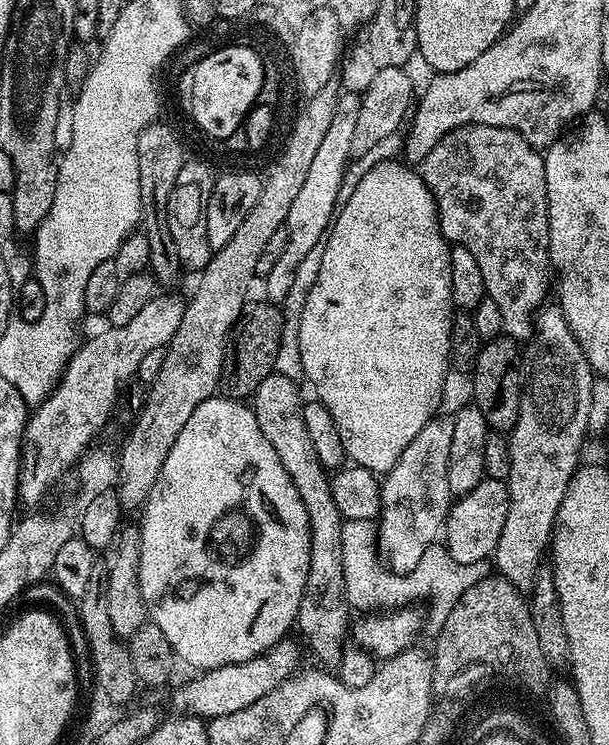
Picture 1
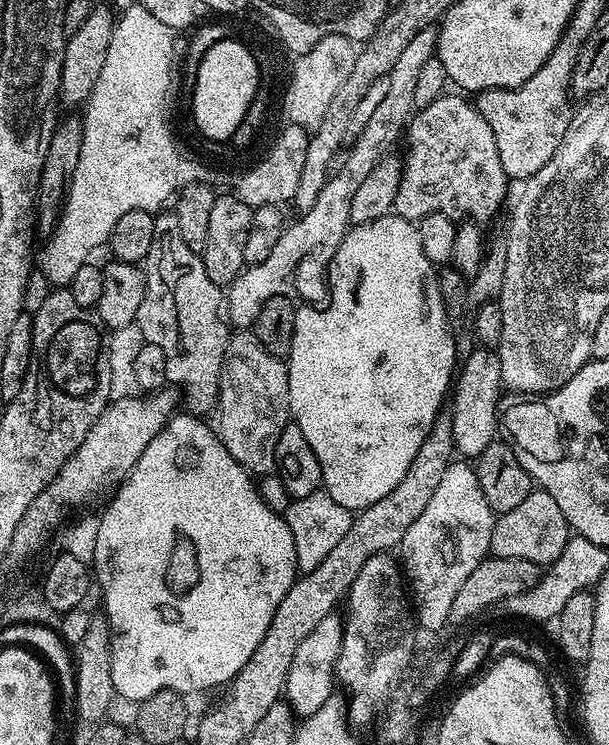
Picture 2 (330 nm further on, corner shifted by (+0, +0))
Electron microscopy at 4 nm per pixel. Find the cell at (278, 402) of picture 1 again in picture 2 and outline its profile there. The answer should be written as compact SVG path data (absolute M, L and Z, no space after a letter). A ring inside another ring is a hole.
M252 330L233 331L222 355L224 366L220 369L218 397L220 441L253 477L271 476L276 471L278 438L282 438L282 430L290 422L287 363L267 352Z

